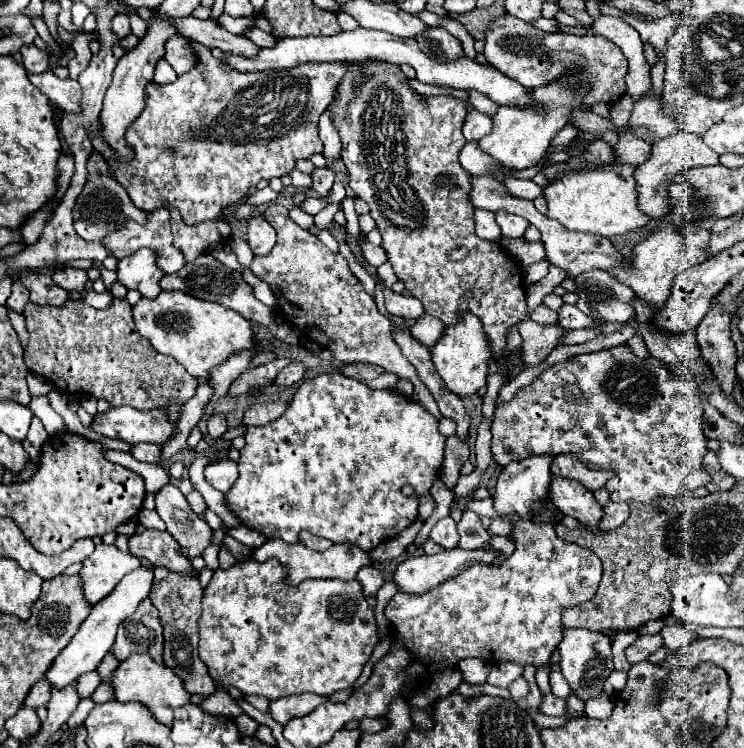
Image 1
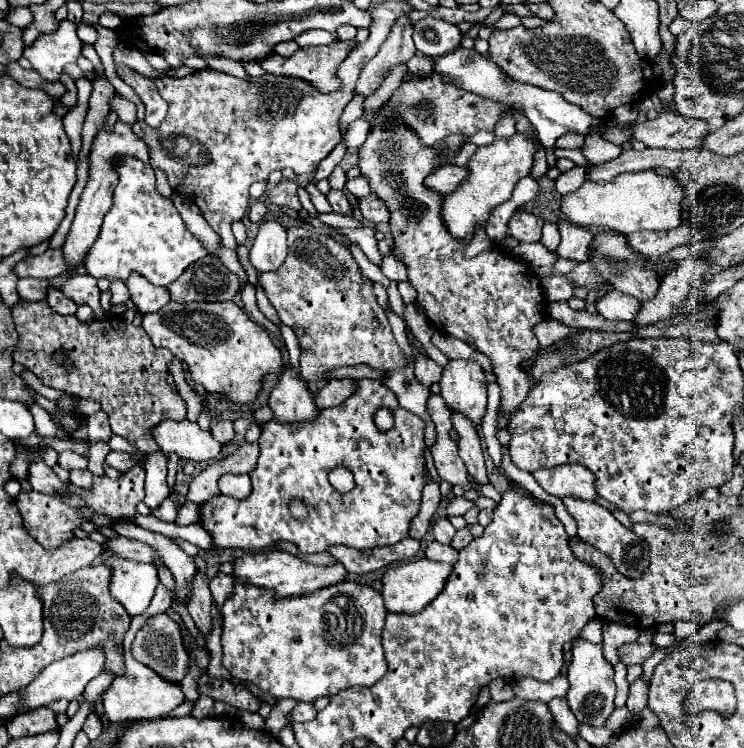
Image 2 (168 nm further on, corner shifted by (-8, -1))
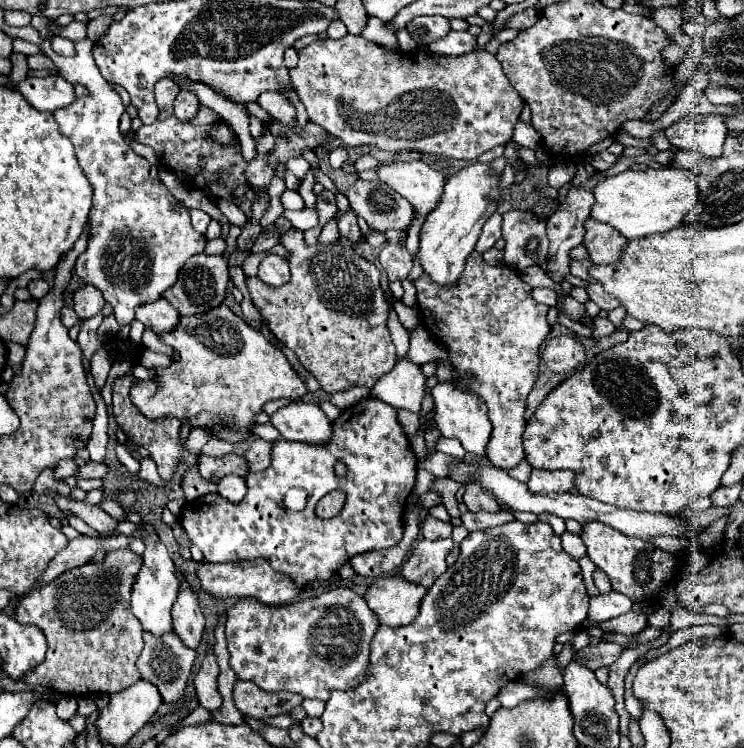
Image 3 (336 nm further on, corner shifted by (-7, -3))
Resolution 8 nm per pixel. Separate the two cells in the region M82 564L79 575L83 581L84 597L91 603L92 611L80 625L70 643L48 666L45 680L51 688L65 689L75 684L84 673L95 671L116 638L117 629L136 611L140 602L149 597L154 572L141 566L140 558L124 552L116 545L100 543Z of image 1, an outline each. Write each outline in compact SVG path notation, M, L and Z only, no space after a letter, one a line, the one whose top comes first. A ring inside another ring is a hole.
M106 543L95 545L94 552L81 564L84 597L93 606L108 598L125 575L141 567L140 558Z
M141 566L120 580L120 583L96 605L92 606L92 611L80 625L78 632L72 637L70 643L60 651L59 656L48 666L45 680L51 688L65 689L68 685L75 684L84 673L95 671L106 653L111 652L111 647L116 638L117 629L125 620L136 611L140 602L149 597L154 572L152 569Z

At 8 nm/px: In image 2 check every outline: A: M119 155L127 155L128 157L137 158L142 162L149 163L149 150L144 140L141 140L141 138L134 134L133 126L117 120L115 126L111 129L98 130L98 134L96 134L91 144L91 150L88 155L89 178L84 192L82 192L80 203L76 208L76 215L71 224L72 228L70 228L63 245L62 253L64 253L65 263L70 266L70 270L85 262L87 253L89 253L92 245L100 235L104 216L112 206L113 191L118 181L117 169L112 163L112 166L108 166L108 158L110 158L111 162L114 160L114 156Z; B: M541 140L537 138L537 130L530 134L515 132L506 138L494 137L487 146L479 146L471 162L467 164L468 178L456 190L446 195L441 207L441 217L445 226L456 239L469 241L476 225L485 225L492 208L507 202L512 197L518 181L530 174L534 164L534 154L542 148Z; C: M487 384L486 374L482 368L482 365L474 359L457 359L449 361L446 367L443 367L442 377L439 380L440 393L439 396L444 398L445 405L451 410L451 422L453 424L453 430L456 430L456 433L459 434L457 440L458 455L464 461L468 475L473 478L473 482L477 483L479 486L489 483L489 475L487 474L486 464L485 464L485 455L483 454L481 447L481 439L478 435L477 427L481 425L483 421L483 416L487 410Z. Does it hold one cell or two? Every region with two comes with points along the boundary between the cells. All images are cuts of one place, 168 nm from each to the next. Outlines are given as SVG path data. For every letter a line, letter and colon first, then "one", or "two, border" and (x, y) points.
A: one
B: one
C: two, border (452, 412), (461, 412), (476, 428)

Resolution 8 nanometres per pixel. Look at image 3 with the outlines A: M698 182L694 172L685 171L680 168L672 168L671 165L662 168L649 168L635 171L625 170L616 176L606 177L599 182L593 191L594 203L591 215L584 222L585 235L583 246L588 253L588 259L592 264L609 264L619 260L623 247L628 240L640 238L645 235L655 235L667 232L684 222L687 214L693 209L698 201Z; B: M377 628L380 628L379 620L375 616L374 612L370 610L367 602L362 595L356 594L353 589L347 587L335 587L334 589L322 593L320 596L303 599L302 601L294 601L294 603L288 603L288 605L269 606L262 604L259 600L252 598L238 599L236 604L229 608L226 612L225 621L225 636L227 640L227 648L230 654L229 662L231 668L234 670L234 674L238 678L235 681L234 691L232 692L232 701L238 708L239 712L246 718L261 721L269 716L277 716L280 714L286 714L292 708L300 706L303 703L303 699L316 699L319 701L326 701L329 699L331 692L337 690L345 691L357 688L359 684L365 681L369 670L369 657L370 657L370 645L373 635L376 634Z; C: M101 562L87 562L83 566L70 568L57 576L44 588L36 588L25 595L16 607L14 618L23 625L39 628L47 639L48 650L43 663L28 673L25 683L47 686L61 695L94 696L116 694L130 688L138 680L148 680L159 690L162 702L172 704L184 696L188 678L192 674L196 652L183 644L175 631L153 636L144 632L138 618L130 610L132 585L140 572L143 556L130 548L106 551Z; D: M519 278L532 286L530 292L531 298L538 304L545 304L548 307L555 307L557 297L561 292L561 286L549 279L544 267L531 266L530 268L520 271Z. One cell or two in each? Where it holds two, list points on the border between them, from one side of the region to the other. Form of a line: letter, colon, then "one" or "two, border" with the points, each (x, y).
A: two, border (590, 217), (609, 223), (627, 240)
B: two, border (238, 679), (250, 680), (265, 691), (278, 692), (286, 690), (299, 694), (303, 698)
C: two, border (144, 632), (142, 634), (143, 647), (139, 652), (136, 663), (142, 678)
D: two, border (532, 287), (548, 286), (558, 294)

